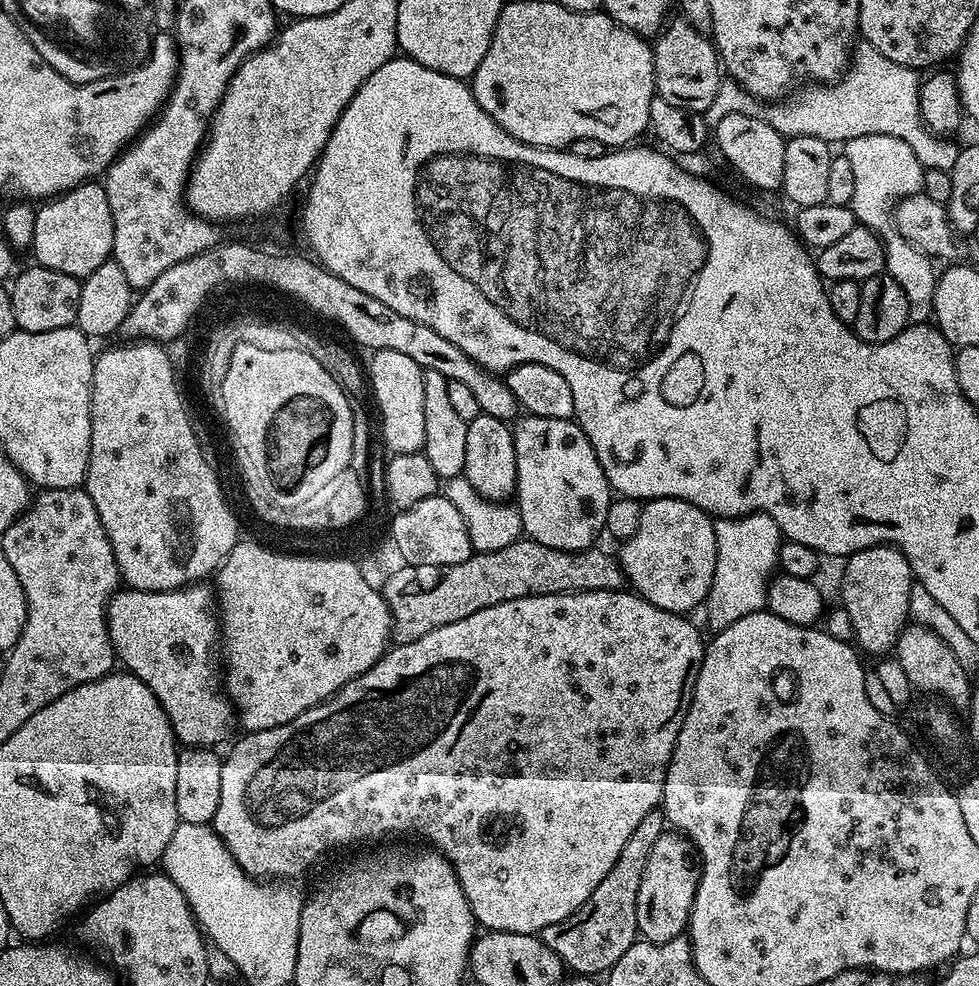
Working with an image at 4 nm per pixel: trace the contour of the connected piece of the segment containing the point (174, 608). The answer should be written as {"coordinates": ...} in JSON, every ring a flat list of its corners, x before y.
{"coordinates":[[197,582,195,584,189,584,187,588,176,588,173,592,140,592,137,588,125,587,123,590,117,590,112,596,112,601,108,604,108,633,110,634,112,649,116,652,117,661,127,671,131,672,132,675,138,677,142,682,146,682,146,686,150,686,154,698,158,698,158,702,162,706,162,710,166,710,166,718,174,730,177,741,181,745,190,748,212,748,213,746,220,746,216,744,222,743,231,734,232,724,234,728,232,701,221,691,222,680,218,672,216,676,216,664,218,668,218,641,221,639,221,634,218,616,214,611,214,592,209,585,209,589,206,585,207,583]]}

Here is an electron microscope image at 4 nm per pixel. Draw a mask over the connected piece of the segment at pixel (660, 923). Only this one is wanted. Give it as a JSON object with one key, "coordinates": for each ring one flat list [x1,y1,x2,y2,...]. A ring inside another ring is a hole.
{"coordinates":[[665,830,654,842,654,850,650,850,642,886,638,886,637,933,650,943,669,942,685,935,699,881,700,869,692,841,675,830]]}

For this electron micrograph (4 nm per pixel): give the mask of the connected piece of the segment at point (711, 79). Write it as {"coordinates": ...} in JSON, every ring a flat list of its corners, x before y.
{"coordinates":[[683,18,669,19,663,31,655,37,652,61,657,96,682,110,707,113,722,83,722,61,715,43,705,33,694,30,694,26]]}

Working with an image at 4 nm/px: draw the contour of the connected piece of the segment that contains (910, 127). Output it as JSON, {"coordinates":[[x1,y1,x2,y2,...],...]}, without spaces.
{"coordinates":[[863,42,857,43,852,49,852,59,848,65,848,71,839,80,827,86,808,86,798,90,779,102,772,102,763,109,764,121,774,130,778,130,781,136,791,138,794,136,809,136,810,138,822,138,829,142,845,142,854,138,862,138,868,135,889,135,890,138,900,138,910,144,910,149,918,162,925,170,932,172,951,172,954,166,954,158,958,158,960,148,952,145,951,139,943,135,937,135,929,131,920,116,919,90,922,76,917,69,907,68,898,62,890,62,886,54,878,54,874,46]]}

